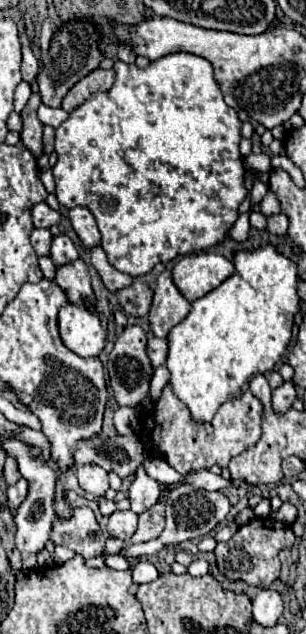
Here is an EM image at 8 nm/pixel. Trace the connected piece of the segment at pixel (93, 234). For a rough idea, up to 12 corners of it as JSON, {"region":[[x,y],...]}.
{"region":[[86,207],[68,217],[86,249],[100,245],[100,231]]}

